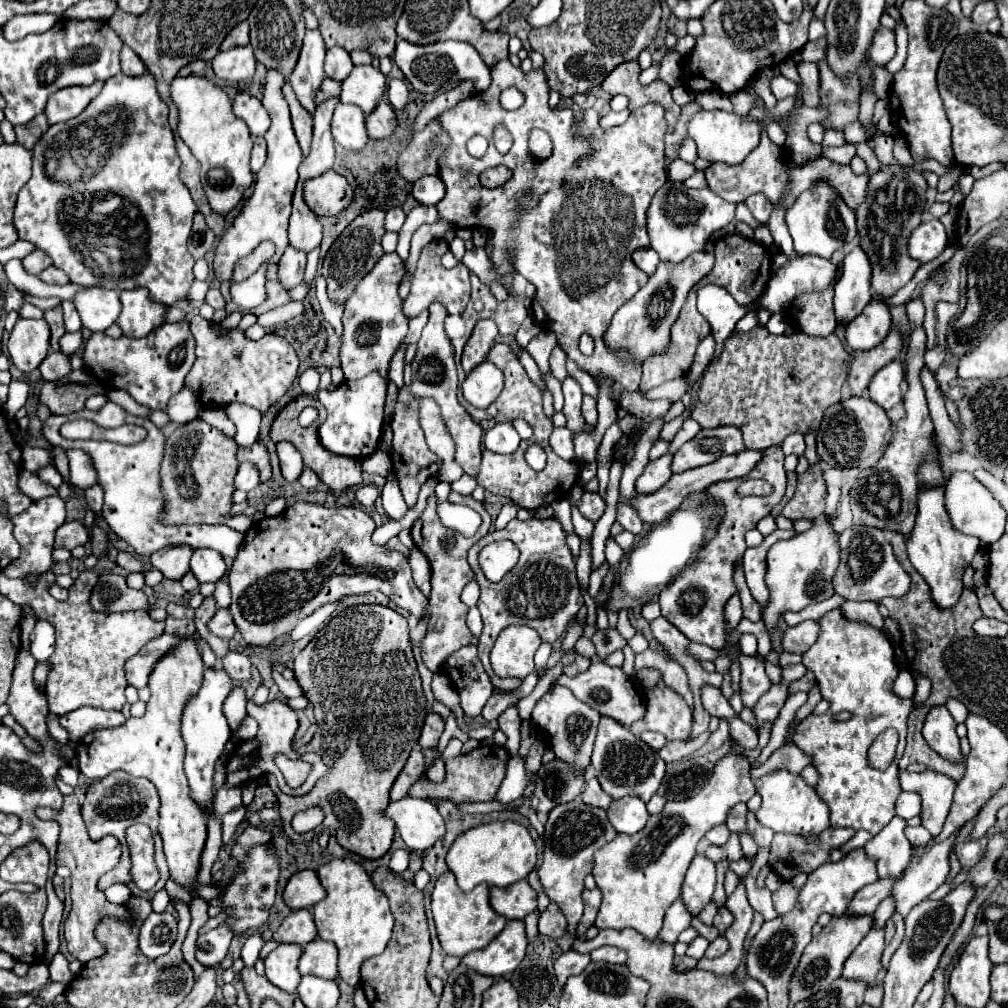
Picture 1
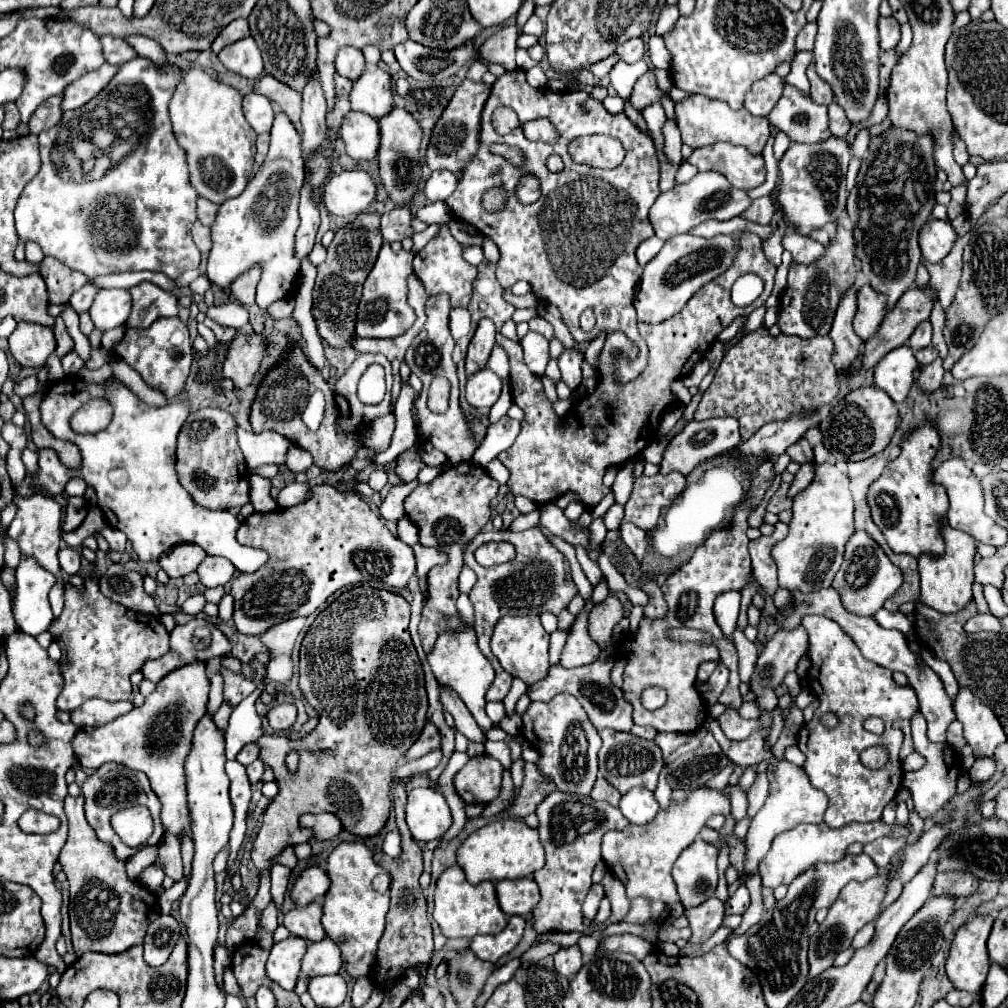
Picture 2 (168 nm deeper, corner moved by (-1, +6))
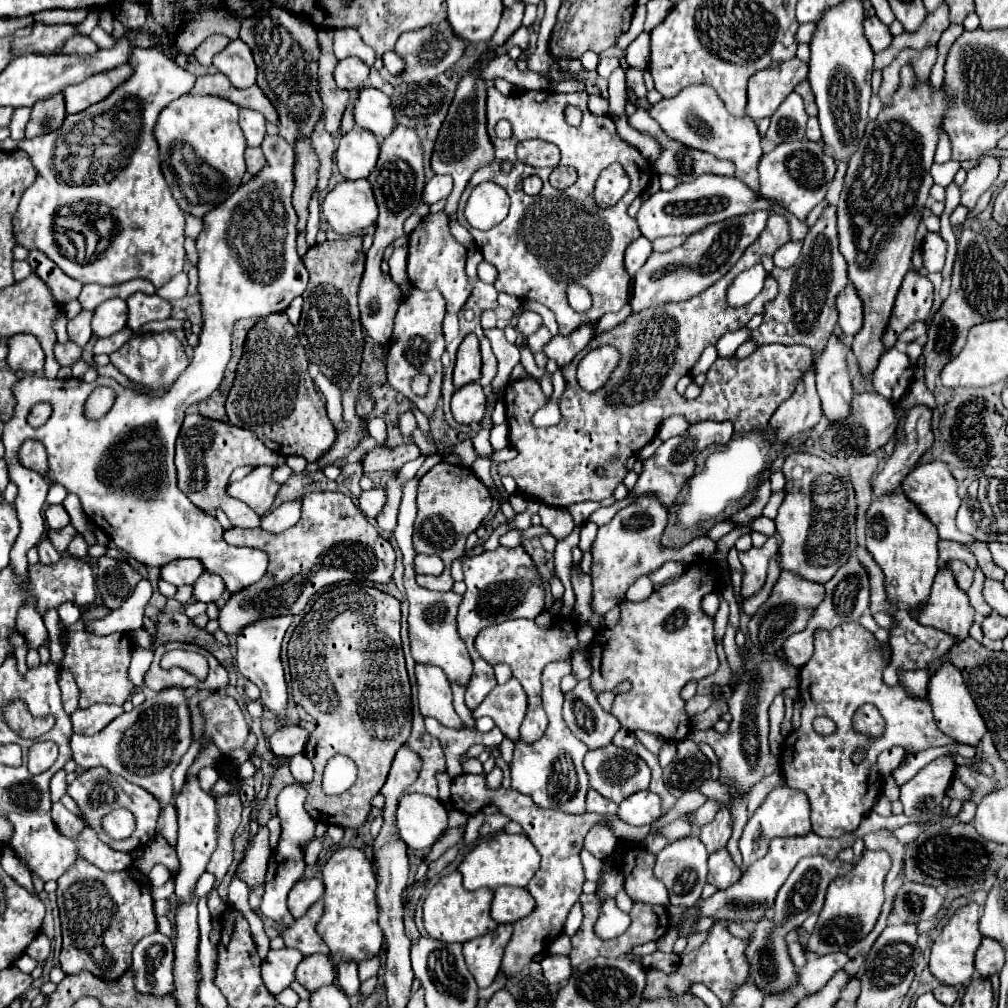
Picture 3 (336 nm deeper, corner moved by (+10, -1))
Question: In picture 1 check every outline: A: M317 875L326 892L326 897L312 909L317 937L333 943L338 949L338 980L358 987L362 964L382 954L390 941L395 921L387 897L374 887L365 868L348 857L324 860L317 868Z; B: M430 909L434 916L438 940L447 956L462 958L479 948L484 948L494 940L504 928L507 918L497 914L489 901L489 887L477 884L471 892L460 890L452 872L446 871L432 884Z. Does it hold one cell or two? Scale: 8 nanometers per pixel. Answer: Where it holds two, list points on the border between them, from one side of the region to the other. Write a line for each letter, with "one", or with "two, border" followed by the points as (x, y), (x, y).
A: one
B: one

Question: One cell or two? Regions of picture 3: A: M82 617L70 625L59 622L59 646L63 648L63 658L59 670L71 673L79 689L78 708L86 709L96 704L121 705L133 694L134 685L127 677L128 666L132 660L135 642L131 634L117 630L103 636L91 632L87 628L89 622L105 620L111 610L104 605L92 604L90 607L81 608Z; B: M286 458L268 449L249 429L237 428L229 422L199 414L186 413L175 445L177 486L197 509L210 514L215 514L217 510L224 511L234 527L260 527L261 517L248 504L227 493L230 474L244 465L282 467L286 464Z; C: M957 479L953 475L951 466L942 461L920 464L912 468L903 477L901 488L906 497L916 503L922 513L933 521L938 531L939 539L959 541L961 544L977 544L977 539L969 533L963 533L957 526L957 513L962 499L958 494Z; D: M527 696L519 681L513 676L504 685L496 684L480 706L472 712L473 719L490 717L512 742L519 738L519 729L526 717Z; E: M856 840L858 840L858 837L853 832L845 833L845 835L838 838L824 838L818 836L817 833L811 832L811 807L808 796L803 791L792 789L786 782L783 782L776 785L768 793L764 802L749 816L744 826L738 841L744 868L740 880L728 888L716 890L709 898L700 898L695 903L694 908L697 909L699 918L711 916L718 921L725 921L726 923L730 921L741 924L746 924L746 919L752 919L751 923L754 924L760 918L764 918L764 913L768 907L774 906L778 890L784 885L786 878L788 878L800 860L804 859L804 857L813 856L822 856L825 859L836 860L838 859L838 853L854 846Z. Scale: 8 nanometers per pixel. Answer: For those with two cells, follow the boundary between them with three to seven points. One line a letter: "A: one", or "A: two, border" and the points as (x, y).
A: one
B: one
C: one
D: one
E: two, border (810, 832), (801, 835), (775, 836), (770, 841), (766, 852), (744, 869)

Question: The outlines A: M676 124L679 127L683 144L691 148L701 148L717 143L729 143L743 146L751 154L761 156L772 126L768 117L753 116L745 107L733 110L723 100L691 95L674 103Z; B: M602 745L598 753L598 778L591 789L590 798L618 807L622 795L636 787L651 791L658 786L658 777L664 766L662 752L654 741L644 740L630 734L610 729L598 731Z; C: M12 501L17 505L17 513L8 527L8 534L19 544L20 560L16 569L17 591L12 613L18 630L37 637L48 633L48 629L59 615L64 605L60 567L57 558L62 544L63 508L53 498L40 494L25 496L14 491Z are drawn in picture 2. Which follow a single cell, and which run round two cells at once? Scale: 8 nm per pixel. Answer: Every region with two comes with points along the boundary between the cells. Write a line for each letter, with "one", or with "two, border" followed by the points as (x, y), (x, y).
A: one
B: two, border (599, 775), (604, 777), (621, 795)
C: two, border (21, 553), (32, 556), (56, 578), (56, 582), (47, 596), (53, 619)

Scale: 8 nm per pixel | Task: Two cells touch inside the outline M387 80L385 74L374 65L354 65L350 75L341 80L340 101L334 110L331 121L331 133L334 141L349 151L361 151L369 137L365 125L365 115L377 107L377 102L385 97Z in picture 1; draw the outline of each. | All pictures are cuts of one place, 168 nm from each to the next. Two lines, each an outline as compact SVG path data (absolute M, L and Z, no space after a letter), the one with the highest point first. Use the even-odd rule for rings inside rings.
M354 65L350 75L341 80L341 103L359 106L365 115L377 107L377 102L385 97L387 80L385 74L374 65Z
M339 103L332 115L331 133L341 147L361 151L369 140L364 112L355 104Z

